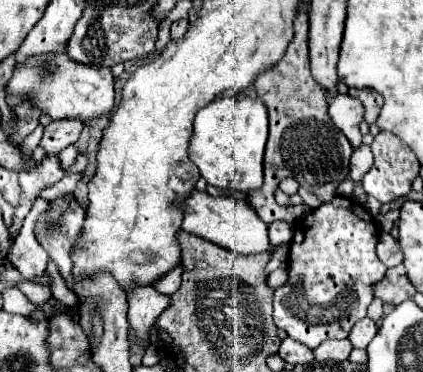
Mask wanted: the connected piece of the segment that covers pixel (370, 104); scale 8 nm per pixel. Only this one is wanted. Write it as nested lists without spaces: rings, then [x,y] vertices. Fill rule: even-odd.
[[[354,89],[354,97],[358,97],[358,99],[362,101],[364,109],[366,109],[364,119],[366,119],[368,123],[374,123],[376,117],[380,115],[380,107],[382,107],[382,103],[384,103],[382,95],[376,93],[376,91],[372,91],[372,89],[362,89],[362,91],[360,91],[360,89]]]

